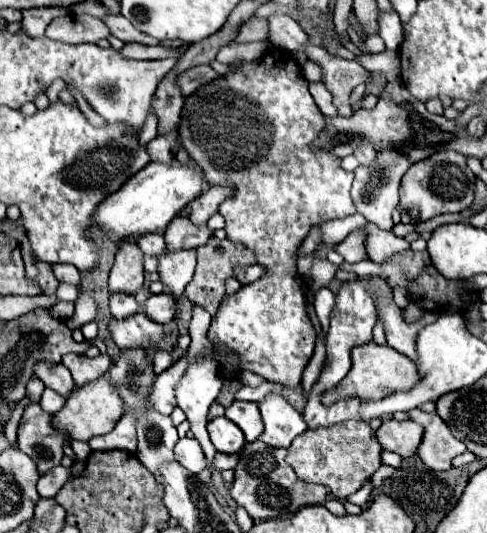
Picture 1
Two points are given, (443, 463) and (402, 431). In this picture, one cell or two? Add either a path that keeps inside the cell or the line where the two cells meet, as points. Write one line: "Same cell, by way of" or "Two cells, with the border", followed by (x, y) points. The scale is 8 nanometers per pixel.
Two cells, with the border (410, 419), (420, 424), (420, 426), (423, 426), (425, 430), (424, 437), (422, 438), (422, 443), (418, 448), (417, 454)

